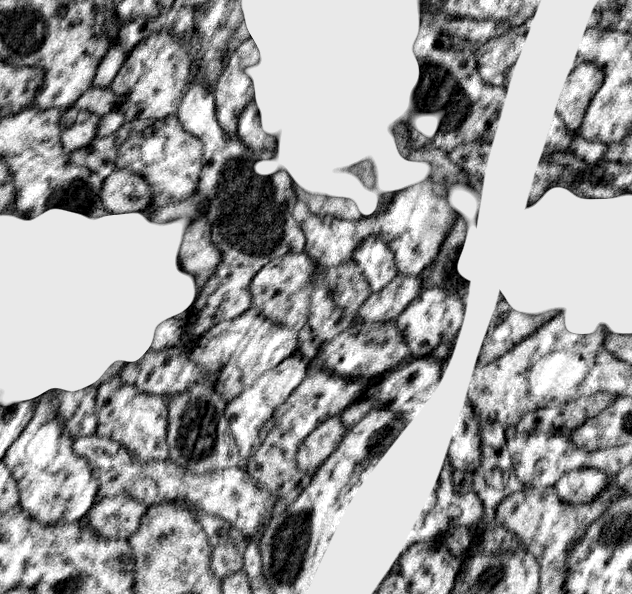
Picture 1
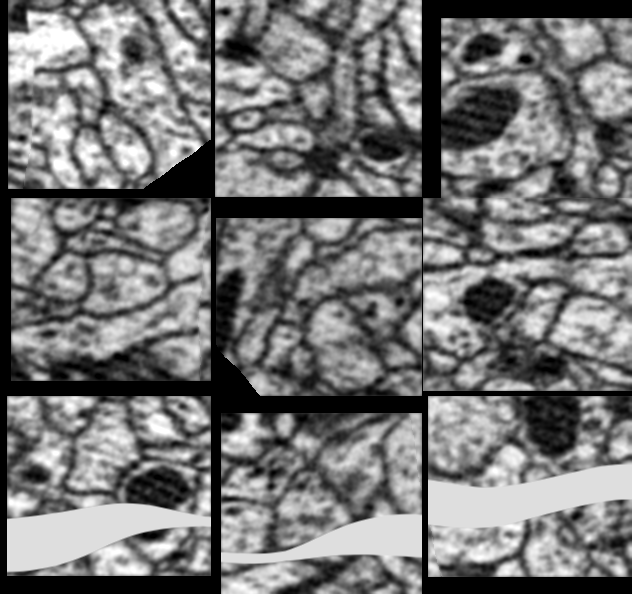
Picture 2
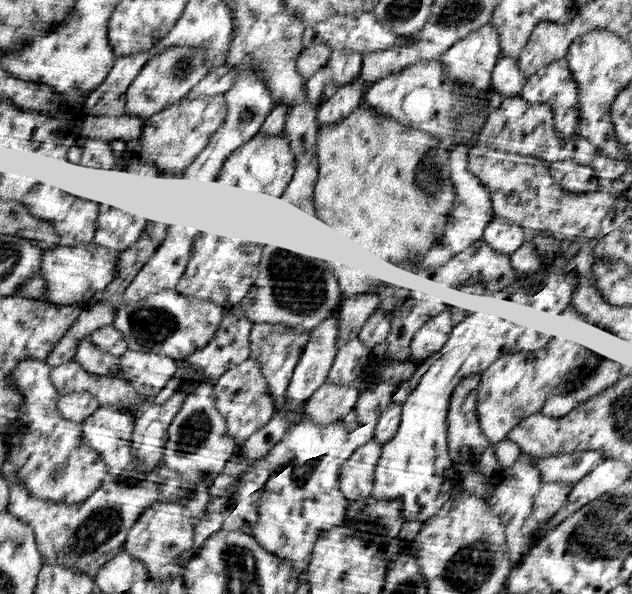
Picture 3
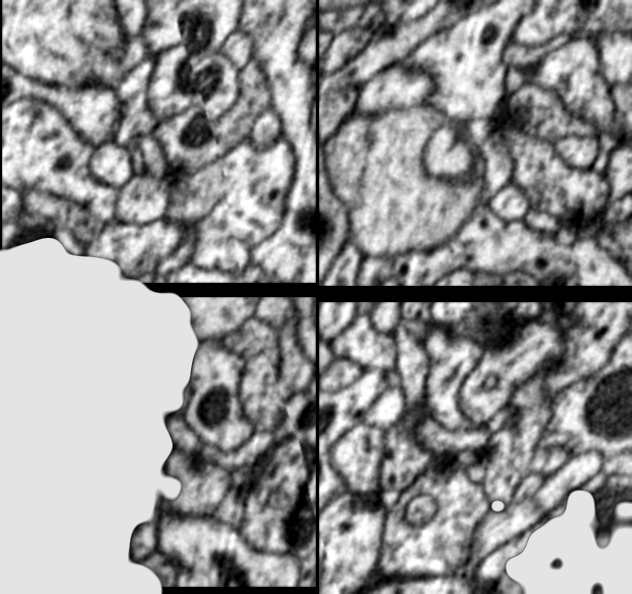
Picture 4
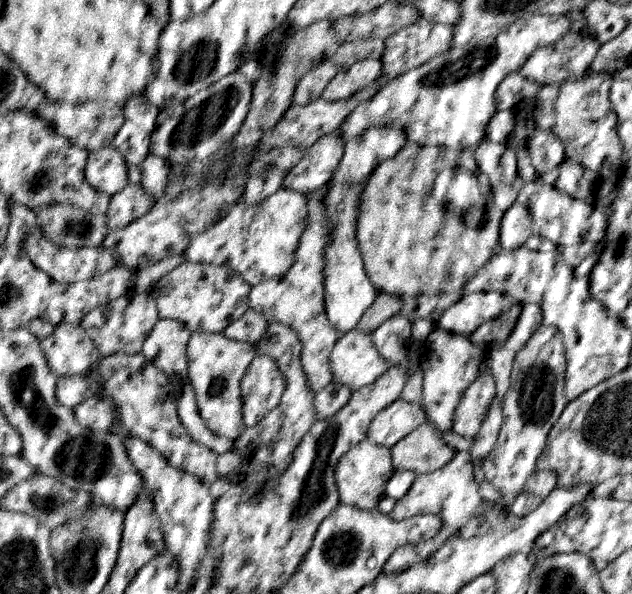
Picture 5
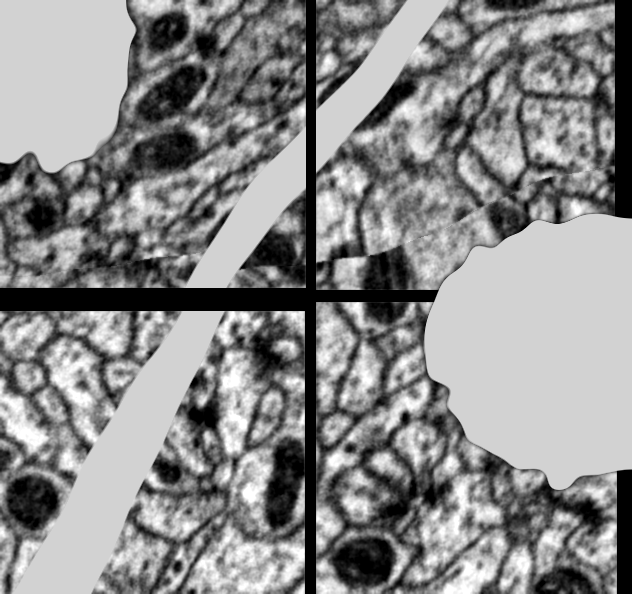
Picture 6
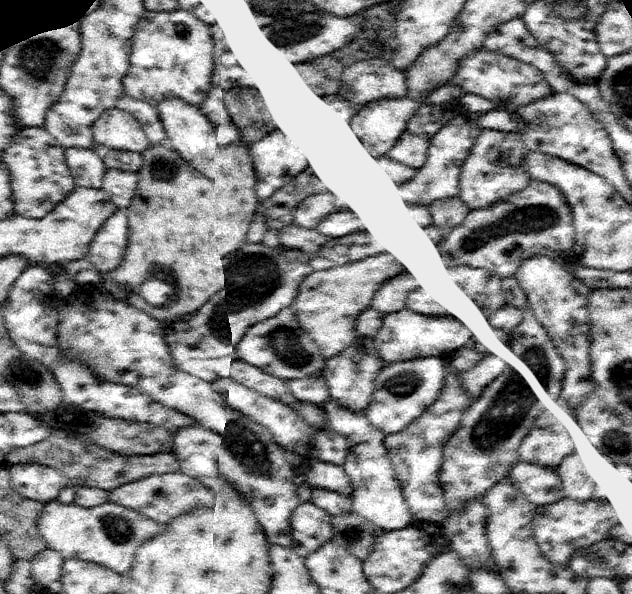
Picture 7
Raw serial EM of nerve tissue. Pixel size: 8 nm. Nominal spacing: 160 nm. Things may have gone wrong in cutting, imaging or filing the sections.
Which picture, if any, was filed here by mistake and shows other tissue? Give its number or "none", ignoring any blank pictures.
none

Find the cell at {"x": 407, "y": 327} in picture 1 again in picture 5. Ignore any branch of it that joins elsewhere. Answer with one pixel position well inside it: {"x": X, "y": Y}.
{"x": 465, "y": 317}

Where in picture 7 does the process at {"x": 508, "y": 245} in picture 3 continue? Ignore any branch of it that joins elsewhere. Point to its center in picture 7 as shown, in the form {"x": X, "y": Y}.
{"x": 119, "y": 184}

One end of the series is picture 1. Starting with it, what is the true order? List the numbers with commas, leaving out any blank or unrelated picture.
1, 2, 3, 4, 5, 6, 7

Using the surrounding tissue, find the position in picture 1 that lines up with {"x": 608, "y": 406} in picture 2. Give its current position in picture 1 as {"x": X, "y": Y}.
{"x": 462, "y": 53}

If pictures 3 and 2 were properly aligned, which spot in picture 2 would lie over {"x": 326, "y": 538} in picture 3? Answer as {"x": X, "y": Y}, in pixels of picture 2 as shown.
{"x": 368, "y": 312}

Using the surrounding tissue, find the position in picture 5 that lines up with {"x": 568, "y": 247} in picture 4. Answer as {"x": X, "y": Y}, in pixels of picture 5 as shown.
{"x": 571, "y": 276}

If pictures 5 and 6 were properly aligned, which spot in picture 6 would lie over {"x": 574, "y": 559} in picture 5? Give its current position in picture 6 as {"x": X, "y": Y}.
{"x": 584, "y": 566}

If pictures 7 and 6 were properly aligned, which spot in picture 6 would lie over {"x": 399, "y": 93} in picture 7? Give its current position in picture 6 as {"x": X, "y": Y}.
{"x": 460, "y": 457}

